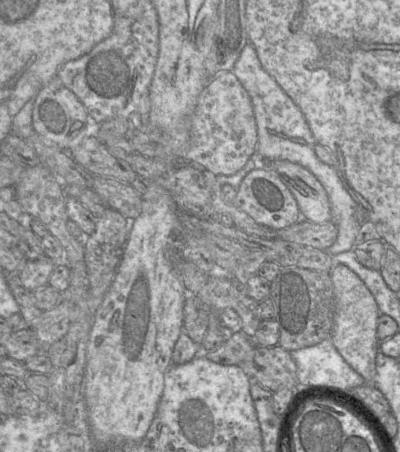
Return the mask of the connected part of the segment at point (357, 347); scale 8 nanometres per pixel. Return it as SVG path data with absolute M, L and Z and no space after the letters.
M335 264L331 278L336 299L332 342L346 363L364 378L365 384L374 384L380 343L377 334L378 318L381 315L378 304L362 279L346 265Z

